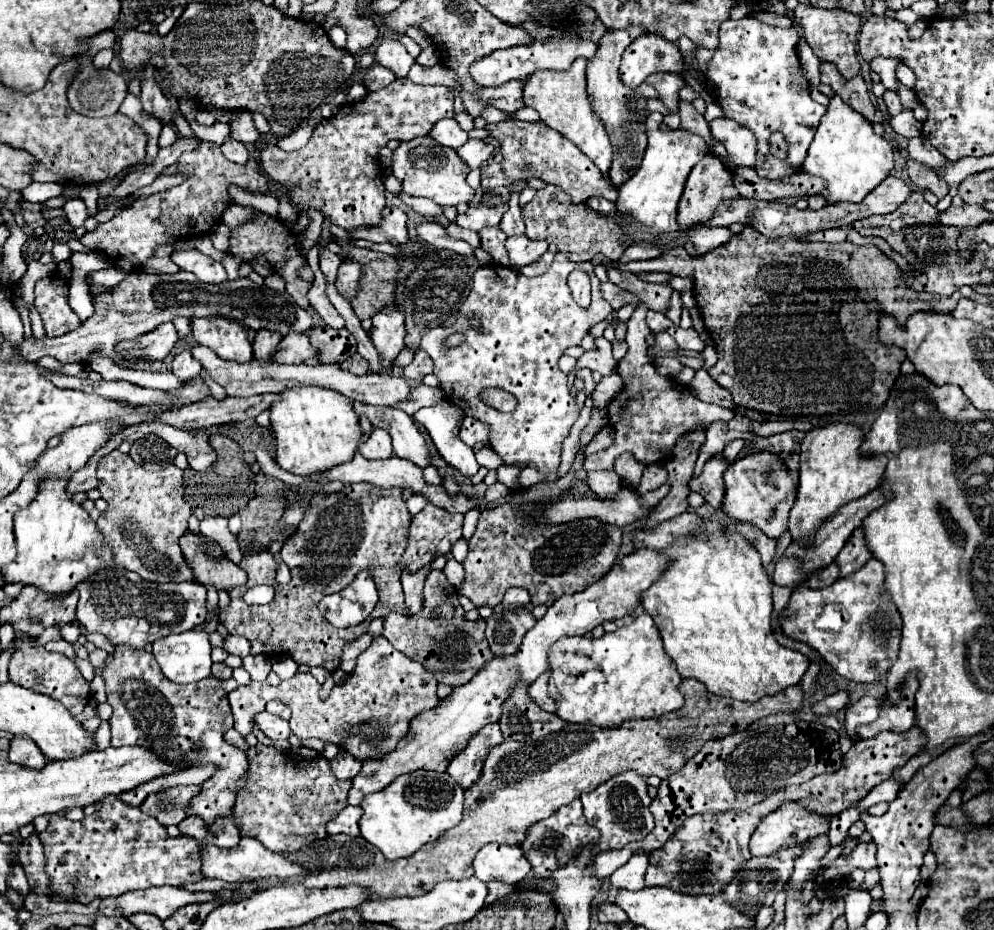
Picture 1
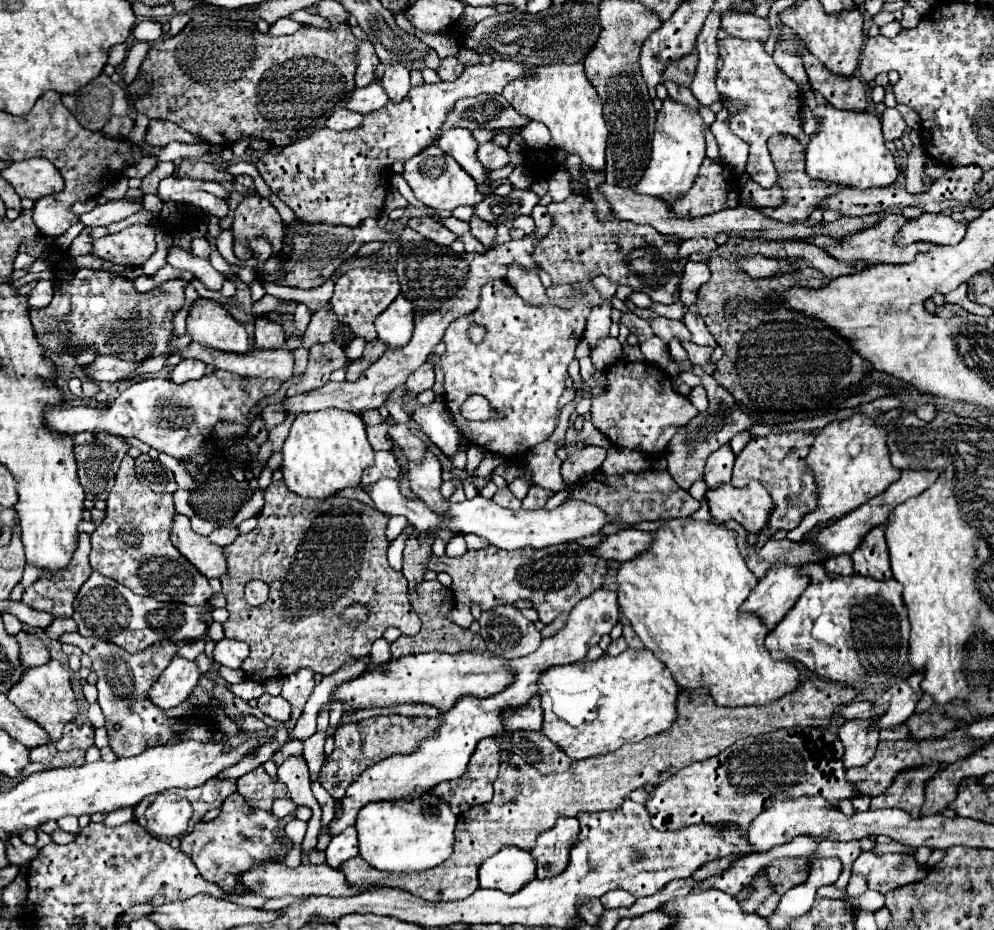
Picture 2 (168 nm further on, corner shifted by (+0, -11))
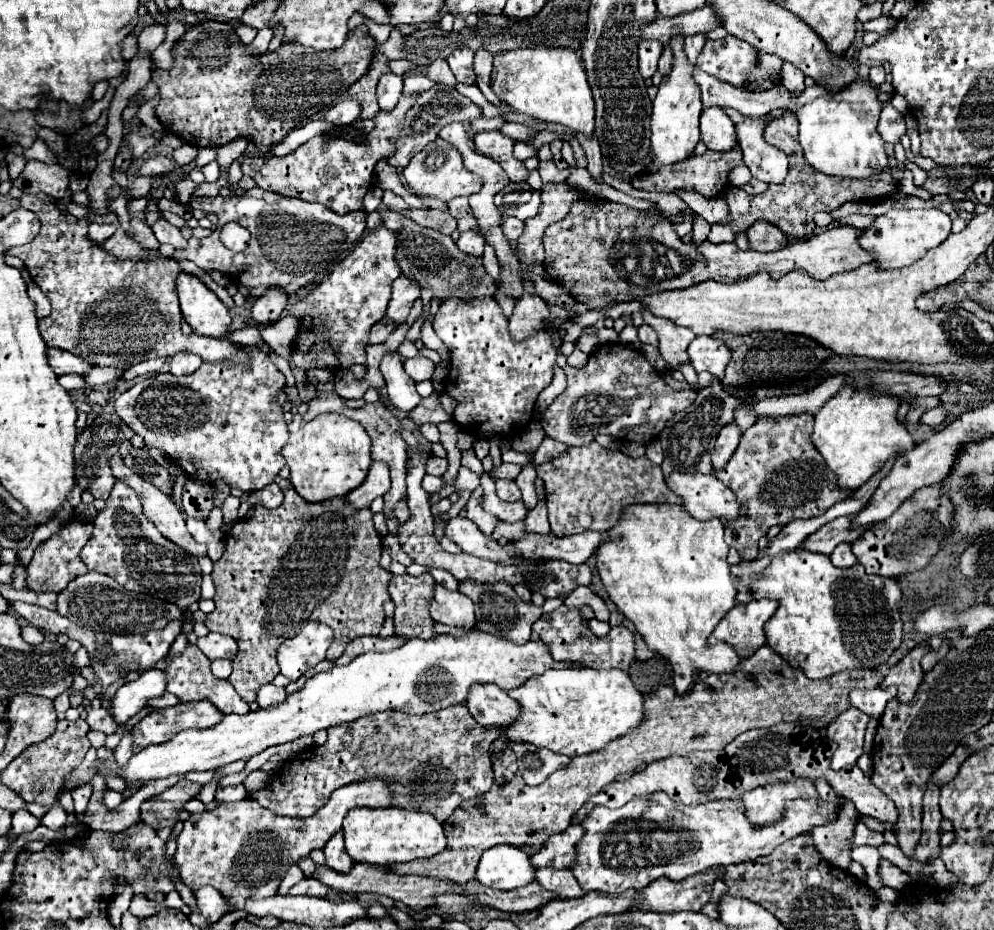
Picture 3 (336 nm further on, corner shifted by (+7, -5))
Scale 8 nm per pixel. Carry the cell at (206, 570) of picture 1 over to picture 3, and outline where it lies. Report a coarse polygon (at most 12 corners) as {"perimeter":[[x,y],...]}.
{"perimeter":[[112,459],[112,475],[142,499],[144,515],[172,543],[194,557],[206,545],[194,541],[182,509],[168,495]]}

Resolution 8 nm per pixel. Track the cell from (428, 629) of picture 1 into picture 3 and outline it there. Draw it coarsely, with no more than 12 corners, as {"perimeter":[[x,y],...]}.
{"perimeter":[[394,575],[394,635],[436,637],[428,613],[434,577]]}

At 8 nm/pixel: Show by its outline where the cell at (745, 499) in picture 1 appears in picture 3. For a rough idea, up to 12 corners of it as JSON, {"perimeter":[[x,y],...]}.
{"perimeter":[[672,473],[668,487],[698,521],[736,521],[740,503],[714,475]]}

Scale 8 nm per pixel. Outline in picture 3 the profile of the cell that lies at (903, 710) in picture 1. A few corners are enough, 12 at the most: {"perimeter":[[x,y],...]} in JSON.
{"perimeter":[[928,643],[914,647],[890,669],[882,687],[896,685],[900,703],[912,701],[922,683],[920,659]]}

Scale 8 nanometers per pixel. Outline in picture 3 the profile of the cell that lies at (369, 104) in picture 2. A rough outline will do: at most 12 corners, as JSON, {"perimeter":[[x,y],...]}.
{"perimeter":[[346,97],[324,113],[326,121],[350,125],[360,101]]}

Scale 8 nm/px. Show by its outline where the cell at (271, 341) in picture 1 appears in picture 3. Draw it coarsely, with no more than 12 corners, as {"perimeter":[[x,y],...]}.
{"perimeter":[[266,291],[254,301],[252,319],[260,327],[276,323],[288,295]]}

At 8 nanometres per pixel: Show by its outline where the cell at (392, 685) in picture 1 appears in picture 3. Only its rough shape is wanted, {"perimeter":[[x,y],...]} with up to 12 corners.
{"perimeter":[[308,623],[278,649],[280,673],[292,683],[315,667],[332,629]]}

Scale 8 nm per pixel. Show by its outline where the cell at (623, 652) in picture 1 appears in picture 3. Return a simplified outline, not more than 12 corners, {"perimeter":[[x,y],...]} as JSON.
{"perimeter":[[548,669],[506,729],[568,757],[644,721],[622,669]]}

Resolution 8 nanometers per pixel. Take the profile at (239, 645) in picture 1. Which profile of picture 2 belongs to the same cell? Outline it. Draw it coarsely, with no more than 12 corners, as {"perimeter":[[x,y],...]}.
{"perimeter":[[221,639],[213,651],[215,663],[239,669],[249,645]]}

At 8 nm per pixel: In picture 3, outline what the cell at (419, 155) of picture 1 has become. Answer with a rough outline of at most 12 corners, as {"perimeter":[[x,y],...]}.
{"perimeter":[[440,137],[402,169],[414,195],[444,203],[482,187]]}

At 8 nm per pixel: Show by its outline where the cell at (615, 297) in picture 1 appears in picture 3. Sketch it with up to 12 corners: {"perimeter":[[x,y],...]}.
{"perimeter":[[646,323],[638,327],[642,343],[658,345],[654,329]]}

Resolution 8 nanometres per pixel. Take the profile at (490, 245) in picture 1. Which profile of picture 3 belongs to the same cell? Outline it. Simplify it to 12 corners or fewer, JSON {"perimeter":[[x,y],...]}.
{"perimeter":[[468,197],[448,201],[450,215],[458,221],[458,231],[478,225]]}

